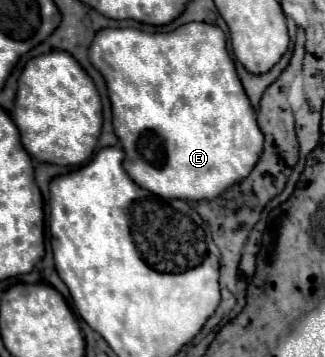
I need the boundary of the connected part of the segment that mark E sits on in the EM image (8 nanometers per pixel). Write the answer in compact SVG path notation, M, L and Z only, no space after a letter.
M188 22L172 32L154 34L136 28L104 28L96 32L88 56L108 80L112 124L126 154L124 170L138 186L162 198L212 200L250 174L262 154L264 136L218 26Z

